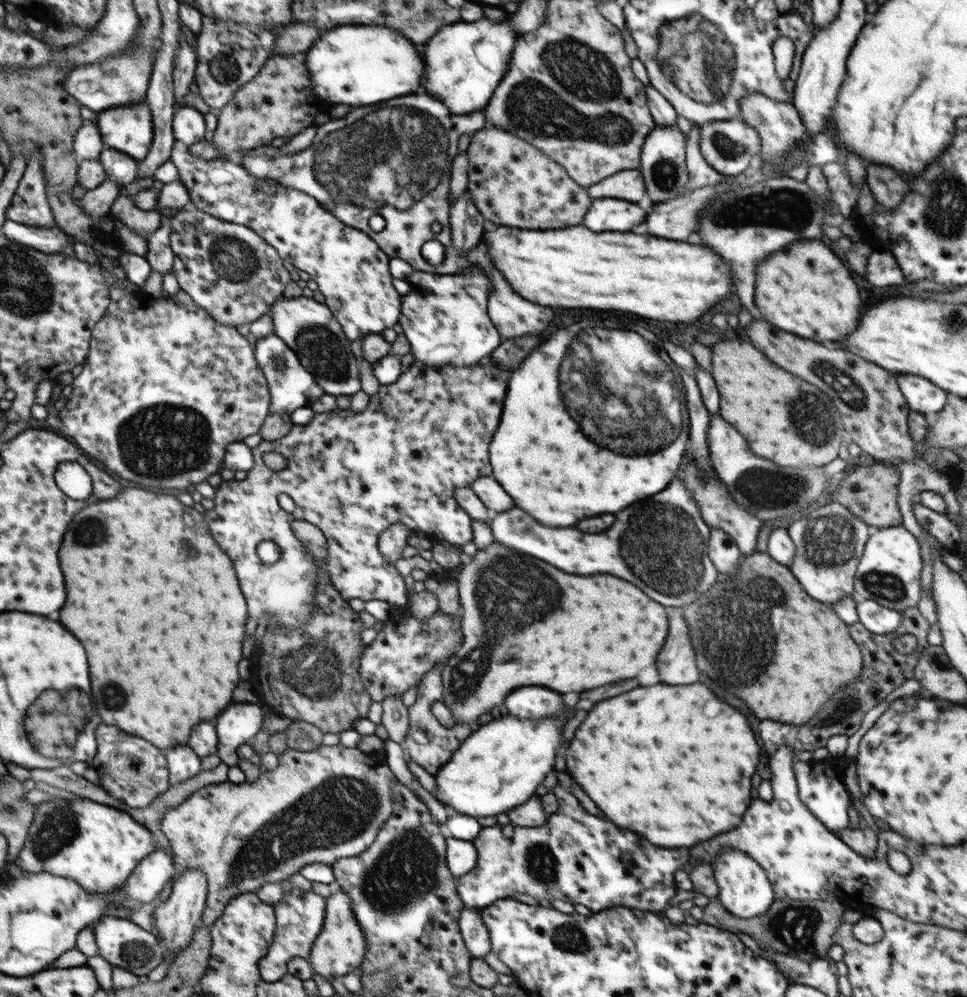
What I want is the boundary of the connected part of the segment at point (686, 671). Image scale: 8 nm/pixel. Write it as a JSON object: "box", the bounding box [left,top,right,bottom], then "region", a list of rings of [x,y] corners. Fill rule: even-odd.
{"box":[656,608,700,684],"region":[[[674,608],[670,618],[670,632],[662,652],[658,654],[656,668],[660,672],[660,682],[664,684],[690,684],[700,678],[694,646],[690,642],[690,630],[682,608]]]}

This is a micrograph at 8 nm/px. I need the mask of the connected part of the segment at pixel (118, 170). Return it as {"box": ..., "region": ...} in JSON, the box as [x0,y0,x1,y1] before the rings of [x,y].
{"box":[98,146,138,185],"region":[[[105,146],[98,159],[108,174],[107,179],[116,184],[126,185],[137,178],[138,161],[124,152]]]}

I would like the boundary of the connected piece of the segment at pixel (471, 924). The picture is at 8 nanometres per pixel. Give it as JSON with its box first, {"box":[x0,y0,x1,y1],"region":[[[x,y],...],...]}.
{"box":[459,906,491,959],"region":[[[464,906],[459,916],[459,927],[471,958],[484,959],[484,955],[491,951],[491,940],[480,909]]]}

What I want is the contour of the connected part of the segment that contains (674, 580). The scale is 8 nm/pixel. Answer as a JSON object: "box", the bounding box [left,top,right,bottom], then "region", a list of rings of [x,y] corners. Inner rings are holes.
{"box":[490,477,720,606],"region":[[[678,477],[656,496],[646,498],[646,506],[636,502],[636,506],[618,512],[616,522],[600,534],[542,526],[520,508],[499,512],[490,528],[494,540],[508,548],[536,556],[568,574],[614,574],[636,584],[662,606],[682,606],[698,600],[720,575],[708,556],[711,530],[692,492]]]}

